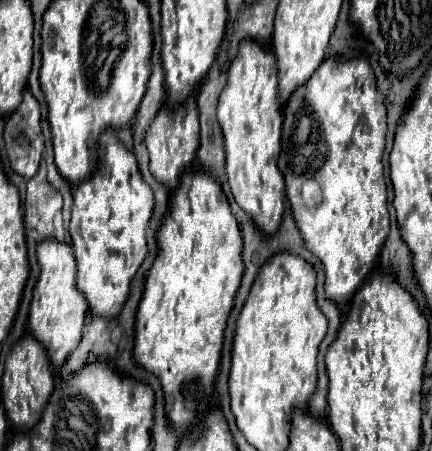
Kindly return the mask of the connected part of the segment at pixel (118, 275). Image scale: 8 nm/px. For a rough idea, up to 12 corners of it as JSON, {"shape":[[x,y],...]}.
{"shape":[[115,132],[75,186],[69,232],[89,312],[117,318],[155,198]]}

